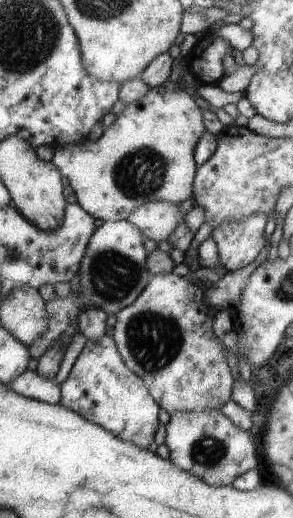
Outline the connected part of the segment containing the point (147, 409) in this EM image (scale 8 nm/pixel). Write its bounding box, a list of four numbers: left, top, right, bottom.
[61,334,159,448]

